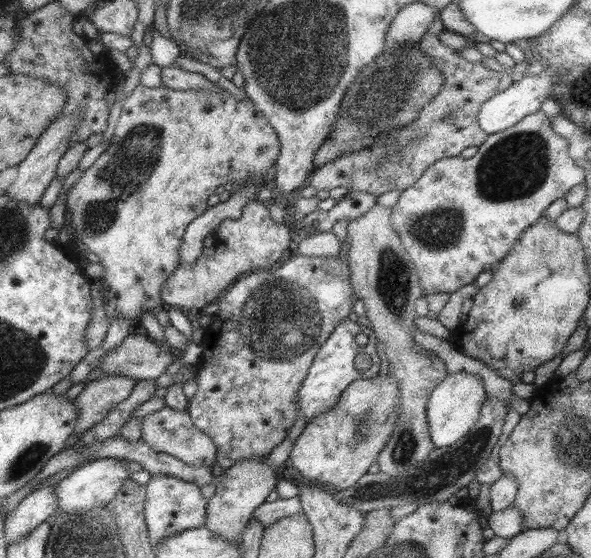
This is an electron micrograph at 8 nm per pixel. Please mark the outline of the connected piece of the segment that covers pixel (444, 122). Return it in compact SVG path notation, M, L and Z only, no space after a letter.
M426 32L418 44L419 50L444 78L434 99L422 105L414 121L386 133L378 133L370 145L314 168L305 185L317 191L346 186L348 191L360 190L376 197L388 190L403 191L411 187L433 162L459 156L466 147L479 147L486 140L488 134L478 126L478 109L482 102L511 86L516 77L489 70L482 63L465 60L458 50L444 46L432 33Z

